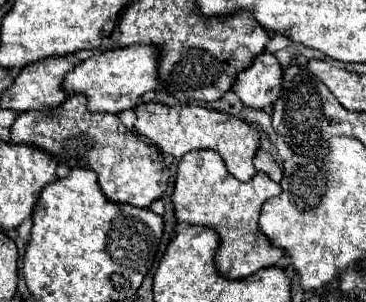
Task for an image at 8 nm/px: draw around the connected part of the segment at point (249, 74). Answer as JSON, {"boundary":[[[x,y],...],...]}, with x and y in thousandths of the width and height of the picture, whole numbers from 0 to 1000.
{"boundary":[[[724,169],[648,248],[631,295],[653,315],[664,348],[686,361],[724,361],[757,334],[768,308],[768,255],[768,209],[746,175]]]}

